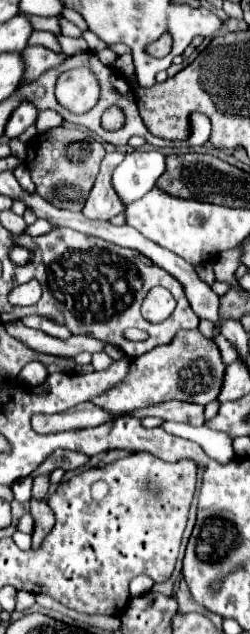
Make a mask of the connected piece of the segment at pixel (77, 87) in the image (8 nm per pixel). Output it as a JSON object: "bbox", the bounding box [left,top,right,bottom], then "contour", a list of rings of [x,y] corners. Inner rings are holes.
{"bbox":[57,67,100,115],"contour":[[[88,67],[66,71],[66,79],[57,79],[57,101],[76,115],[90,111],[100,99],[100,83]]]}

